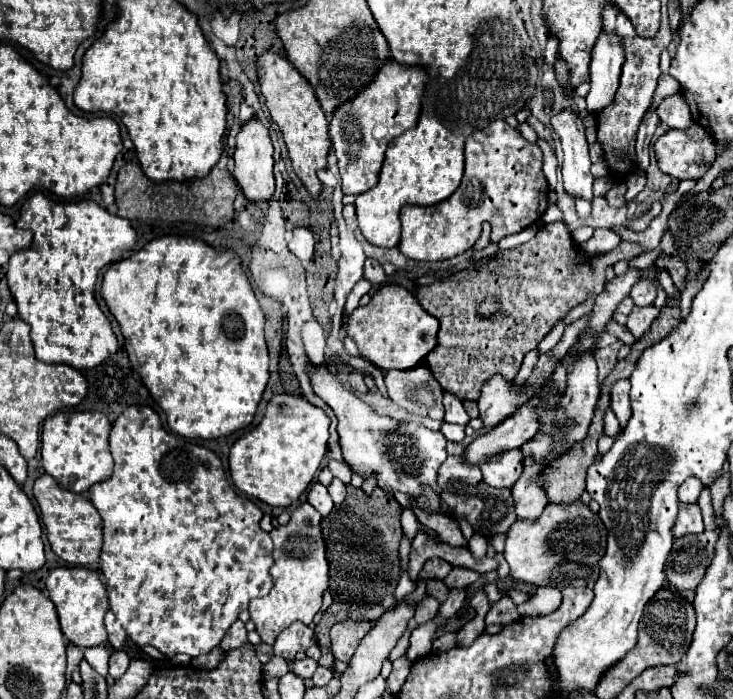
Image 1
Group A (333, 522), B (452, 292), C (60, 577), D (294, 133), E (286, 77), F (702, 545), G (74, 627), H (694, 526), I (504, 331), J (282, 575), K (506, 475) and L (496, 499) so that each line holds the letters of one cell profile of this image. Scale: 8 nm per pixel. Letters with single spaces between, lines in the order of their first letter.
A
B I
C G
D E
F
H
J
K
L

